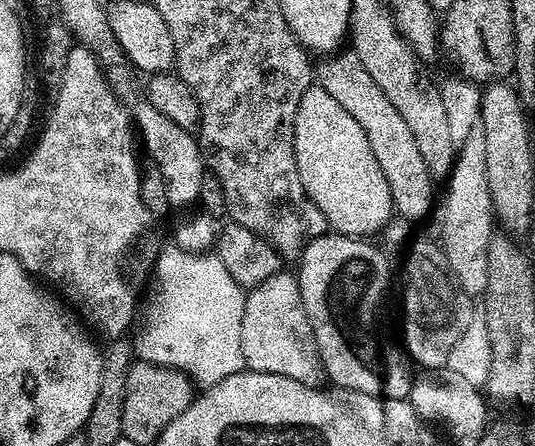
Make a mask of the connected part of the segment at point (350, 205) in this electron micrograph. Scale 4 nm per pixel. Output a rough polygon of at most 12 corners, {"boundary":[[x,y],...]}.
{"boundary":[[318,84],[297,104],[306,201],[336,234],[391,221],[361,124]]}

